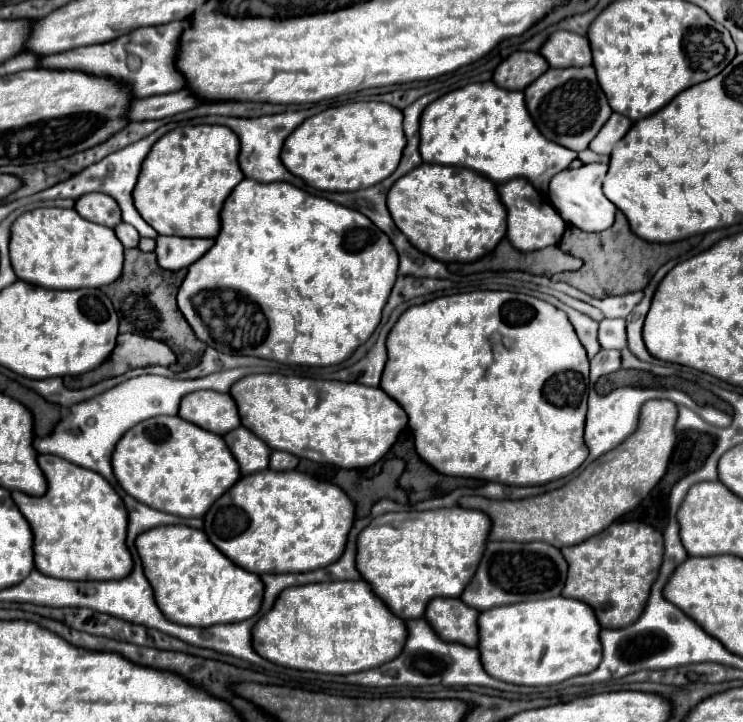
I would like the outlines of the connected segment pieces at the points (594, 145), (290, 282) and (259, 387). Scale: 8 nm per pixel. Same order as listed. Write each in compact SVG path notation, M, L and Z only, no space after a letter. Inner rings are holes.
M613 113L609 117L609 121L603 125L603 129L595 135L595 139L591 141L589 149L593 149L595 153L605 153L609 155L615 147L615 143L623 137L623 133L627 133L627 129L631 127L631 119L621 115L621 113Z
M243 179L225 201L225 207L221 211L221 231L215 237L215 245L189 267L187 277L177 293L177 305L183 317L187 319L187 323L191 325L191 329L195 331L197 339L201 339L203 343L207 343L209 347L221 353L253 355L253 357L273 359L285 365L327 367L327 365L339 365L345 359L349 359L353 351L371 337L371 333L381 321L381 311L391 293L391 285L395 285L397 269L399 269L399 261L395 257L395 249L391 241L387 241L387 235L381 233L363 213L315 195L311 197L289 183L259 183L253 179Z
M261 373L235 381L229 395L237 403L241 425L267 441L271 449L343 469L377 463L407 425L407 415L397 401L379 387L371 389L359 383Z

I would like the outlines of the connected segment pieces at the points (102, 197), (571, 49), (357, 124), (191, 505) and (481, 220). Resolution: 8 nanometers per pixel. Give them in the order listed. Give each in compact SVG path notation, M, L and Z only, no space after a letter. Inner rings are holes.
M87 193L81 199L77 199L75 209L81 217L99 225L115 227L121 223L121 209L117 201L107 193ZM107 219L115 219L115 221L107 223Z
M555 31L541 45L539 53L551 67L583 67L591 65L591 47L583 35L573 31Z
M347 103L339 107L329 107L295 129L291 137L287 137L281 153L283 165L287 169L301 177L309 187L315 187L319 191L359 191L367 189L371 185L377 185L379 181L387 179L399 165L401 153L405 149L405 135L403 135L403 115L399 109L391 107L389 103Z
M159 415L131 427L111 455L119 485L137 501L179 517L203 517L215 497L221 497L239 477L235 457L227 453L221 435L205 431L177 415Z
M423 163L395 181L387 195L387 207L399 231L409 239L409 243L421 253L443 261L443 263L471 263L483 255L489 255L497 243L507 233L507 211L499 201L495 183L471 169L463 167L445 167Z

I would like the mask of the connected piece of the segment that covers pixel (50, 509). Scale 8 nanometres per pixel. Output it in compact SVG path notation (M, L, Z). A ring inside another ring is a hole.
M37 455L37 463L47 479L47 493L29 497L21 491L11 491L15 505L33 531L35 569L51 577L83 575L67 577L69 581L107 581L131 573L133 561L125 545L127 511L115 489L99 473L71 465L61 457Z

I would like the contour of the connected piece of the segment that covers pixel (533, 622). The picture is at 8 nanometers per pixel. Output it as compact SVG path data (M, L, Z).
M567 597L503 605L479 613L479 655L483 669L505 683L555 685L569 677L591 673L599 665L599 623L587 603Z

